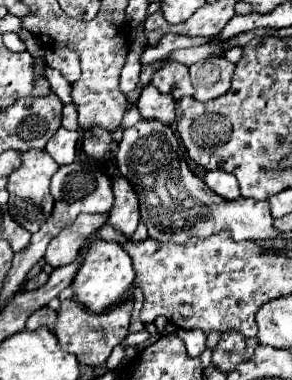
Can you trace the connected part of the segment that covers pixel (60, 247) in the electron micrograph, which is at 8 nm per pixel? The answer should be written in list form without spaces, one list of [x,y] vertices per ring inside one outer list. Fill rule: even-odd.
[[[79,215],[75,219],[75,223],[67,229],[63,229],[47,247],[45,259],[47,263],[55,269],[55,267],[63,267],[75,261],[75,257],[79,255],[79,249],[85,245],[85,241],[99,231],[99,227],[103,227],[103,223],[107,223],[107,215]]]

